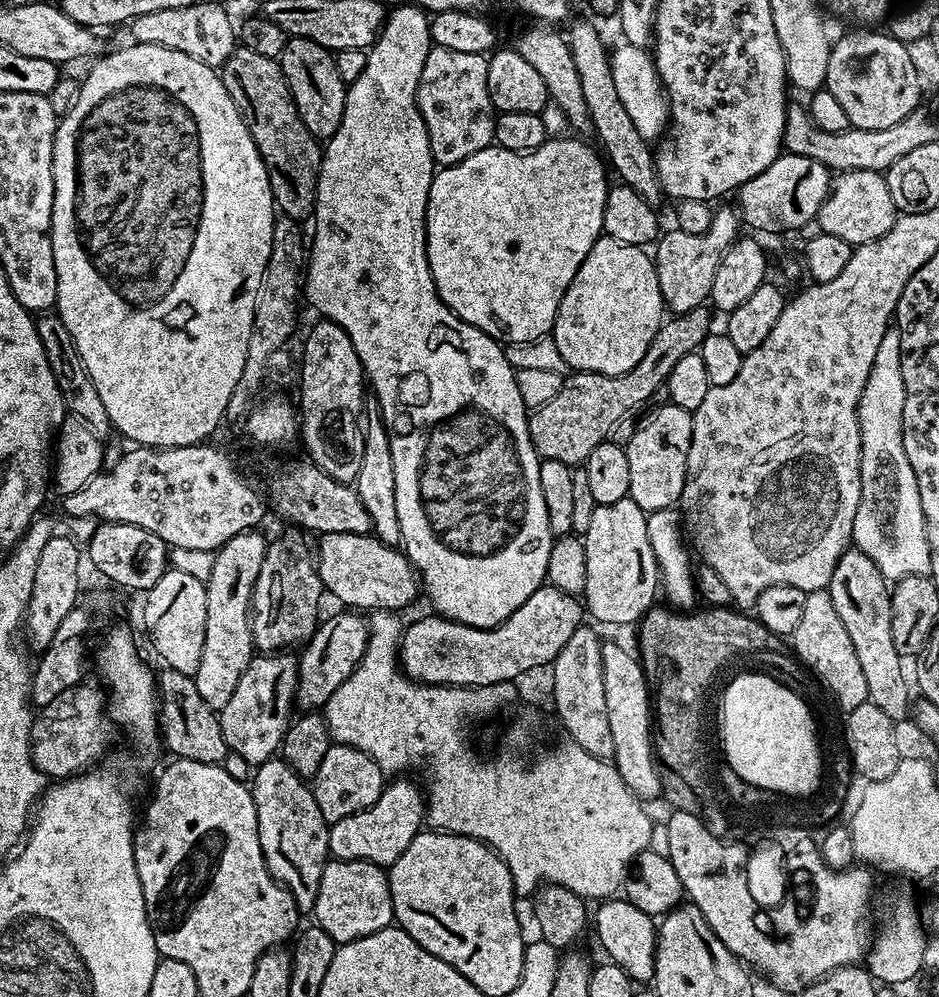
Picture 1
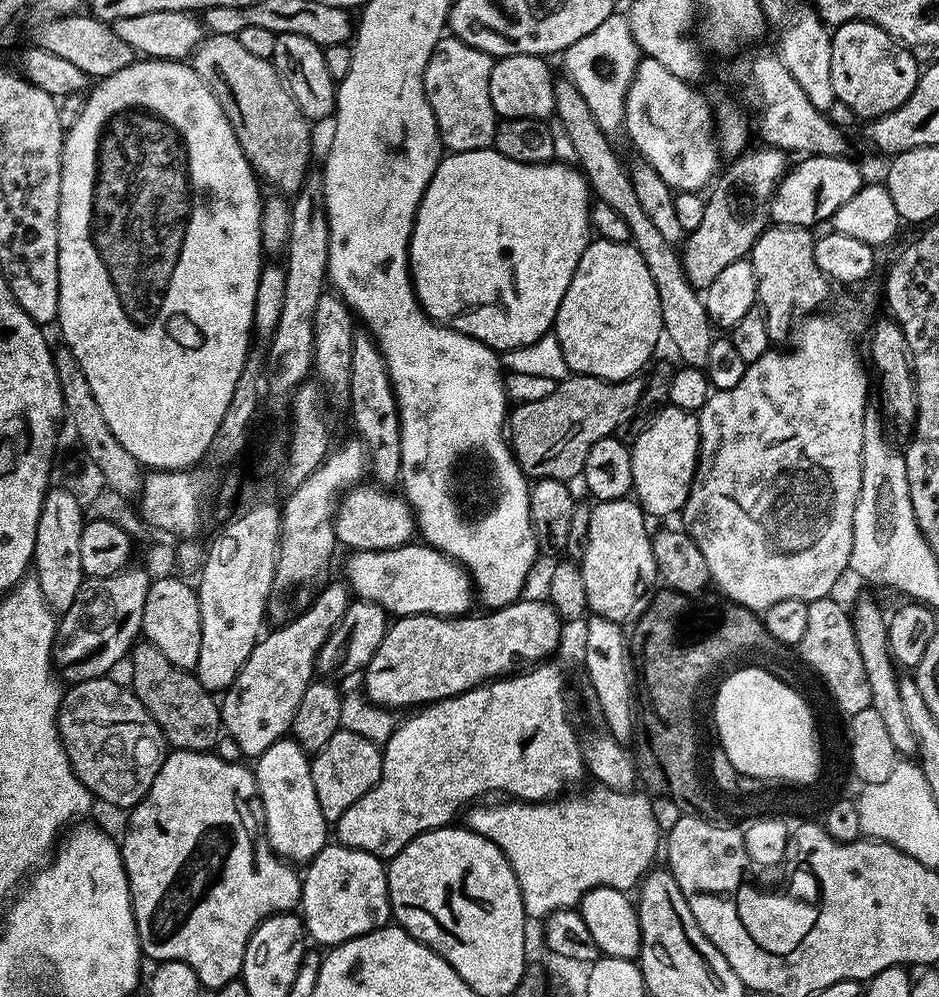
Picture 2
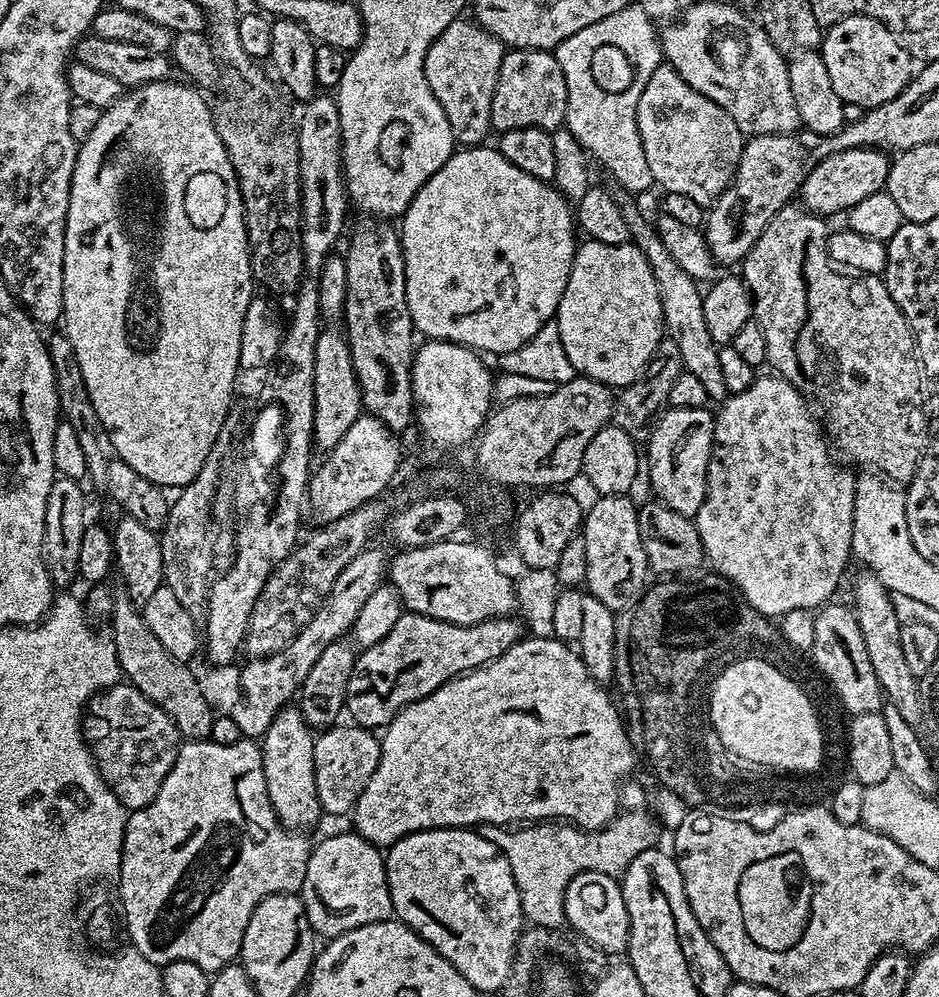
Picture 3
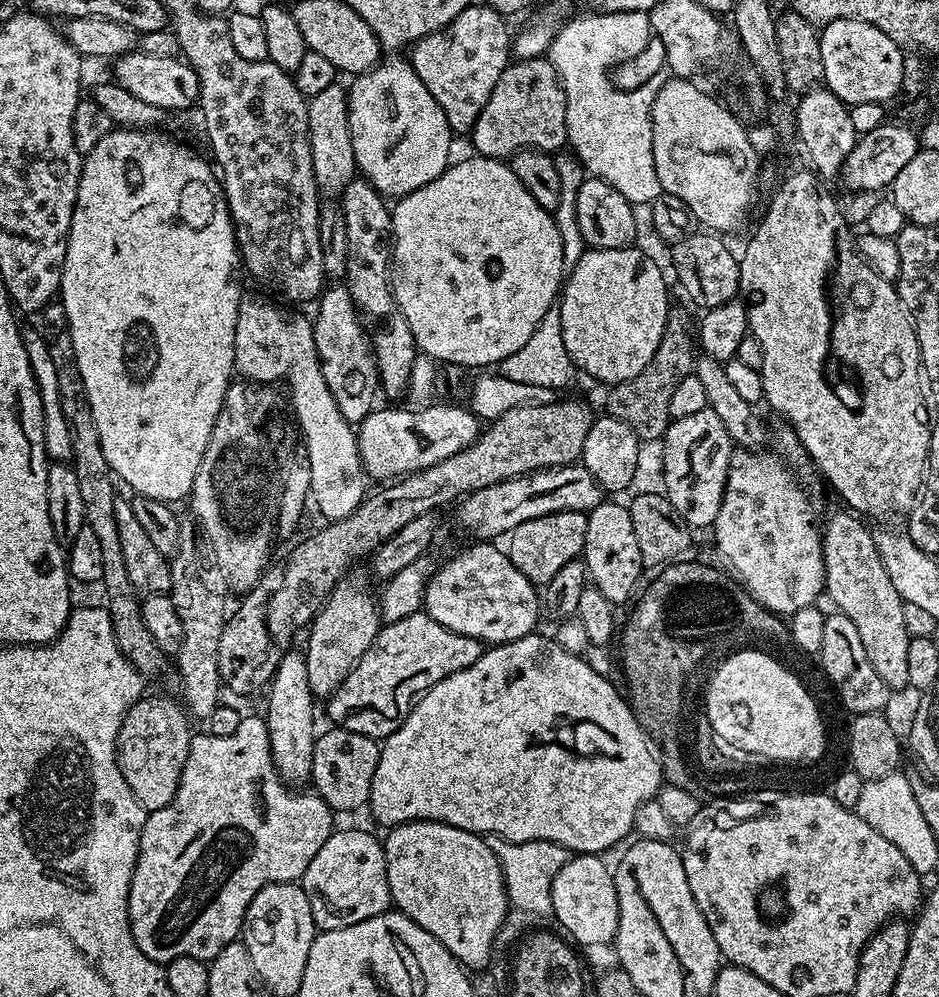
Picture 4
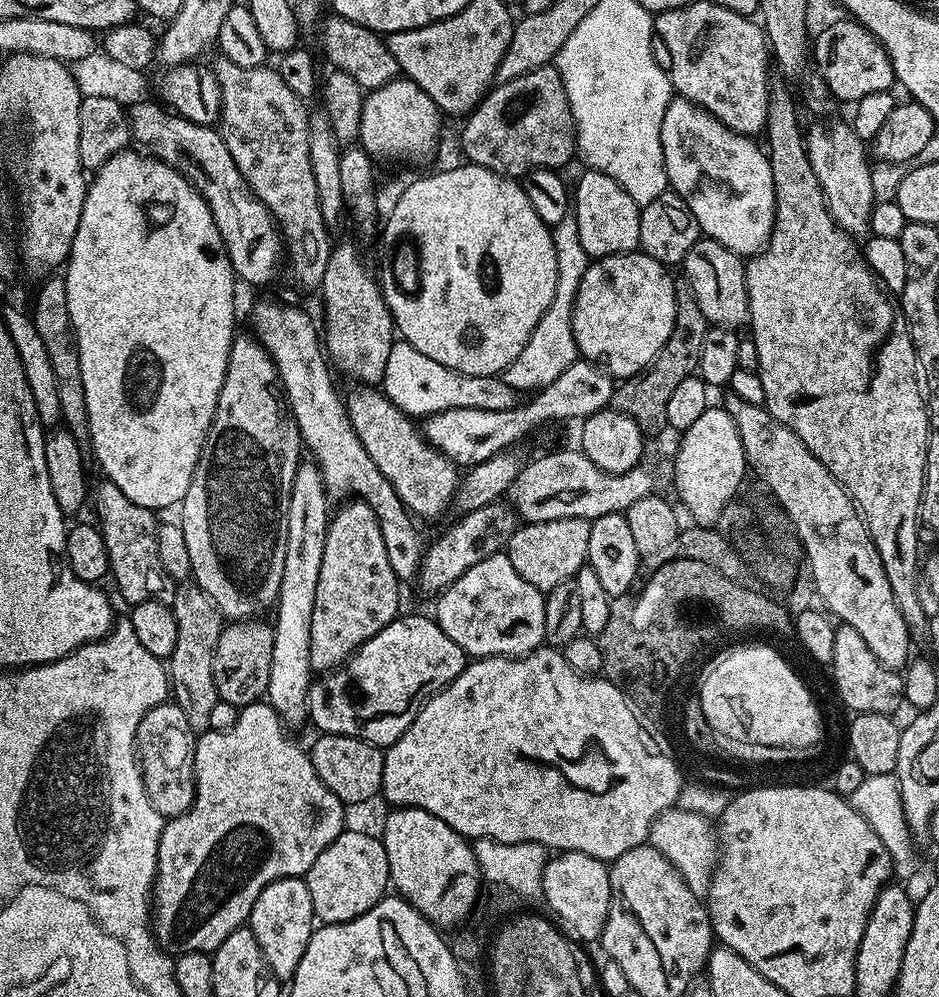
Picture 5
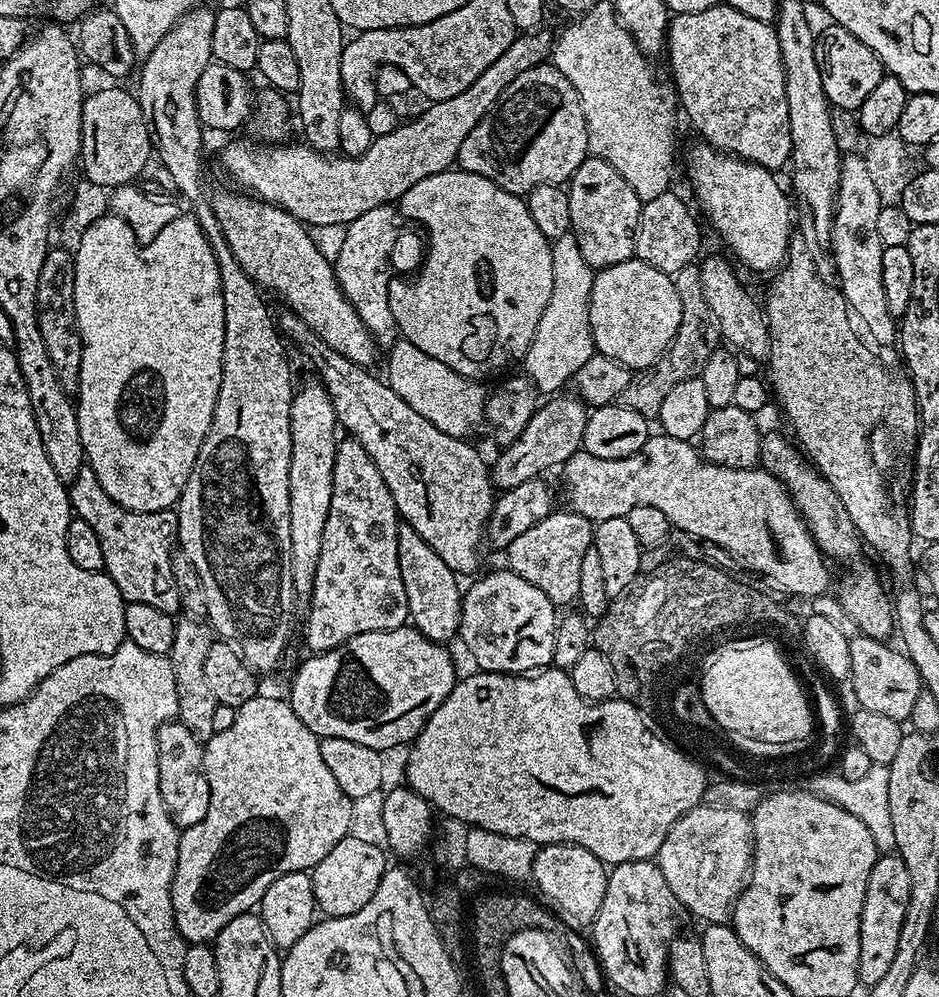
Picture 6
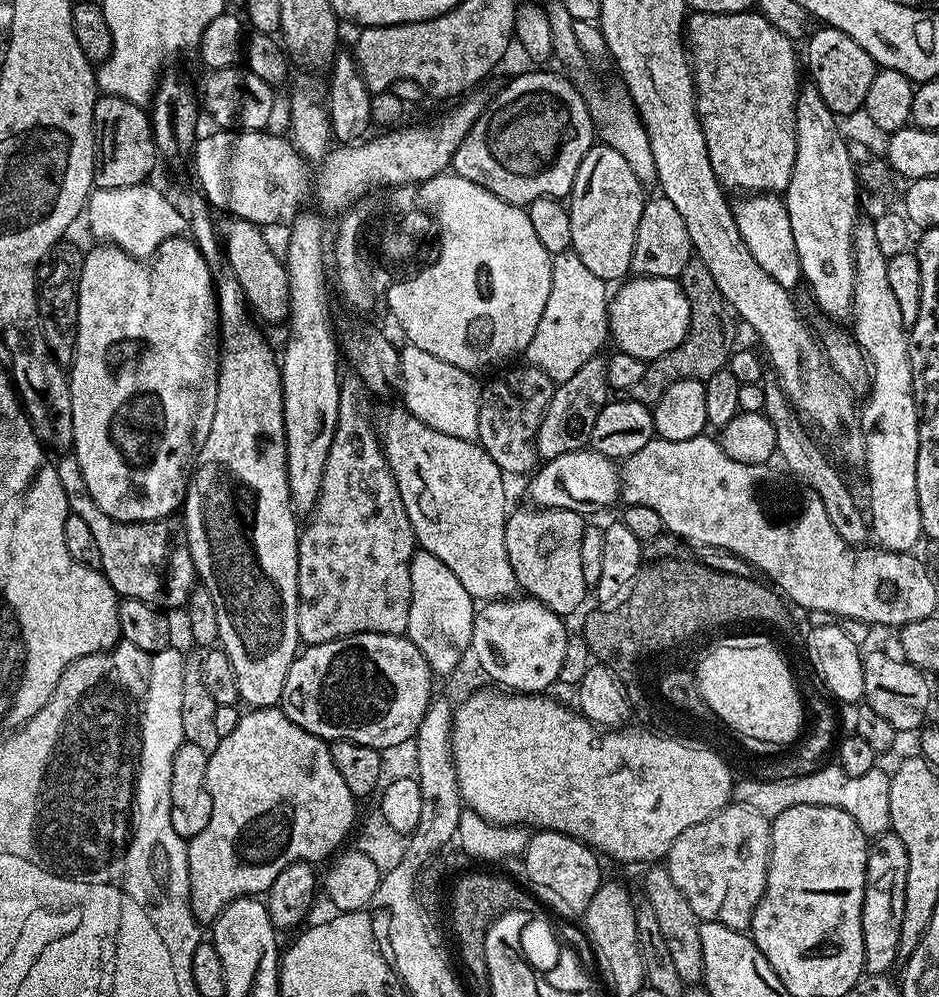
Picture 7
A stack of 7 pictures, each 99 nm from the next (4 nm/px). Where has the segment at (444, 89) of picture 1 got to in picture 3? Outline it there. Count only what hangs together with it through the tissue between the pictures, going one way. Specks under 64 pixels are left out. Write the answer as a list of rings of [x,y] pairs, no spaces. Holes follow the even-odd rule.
[[[456,19],[438,34],[426,54],[424,69],[438,106],[446,110],[446,122],[450,122],[457,145],[480,146],[493,131],[490,102],[494,102],[494,86],[498,86],[498,70],[506,48],[479,24],[464,19]]]

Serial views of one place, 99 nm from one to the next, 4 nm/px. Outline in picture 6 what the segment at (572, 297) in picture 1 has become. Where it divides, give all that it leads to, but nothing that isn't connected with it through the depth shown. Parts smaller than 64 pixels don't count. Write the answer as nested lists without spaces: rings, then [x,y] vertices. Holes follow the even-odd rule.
[[[630,259],[618,262],[618,266],[599,269],[593,275],[590,290],[590,330],[592,347],[597,353],[613,359],[631,370],[648,368],[670,346],[678,326],[682,322],[682,306],[678,298],[676,281],[669,273],[658,270],[646,262]]]

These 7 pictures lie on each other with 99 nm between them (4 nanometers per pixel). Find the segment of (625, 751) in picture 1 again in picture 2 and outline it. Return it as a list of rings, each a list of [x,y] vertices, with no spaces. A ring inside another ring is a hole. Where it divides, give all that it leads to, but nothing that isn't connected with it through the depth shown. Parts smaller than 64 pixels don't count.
[[[595,614],[589,615],[586,620],[586,625],[588,624],[588,629],[584,632],[584,672],[586,675],[588,675],[588,684],[590,687],[592,687],[592,692],[594,695],[596,695],[596,704],[598,707],[600,707],[600,712],[602,715],[604,715],[604,720],[606,723],[607,731],[611,732],[612,737],[614,737],[615,740],[621,741],[621,742],[628,742],[628,739],[632,736],[632,676],[634,680],[634,672],[632,669],[632,672],[630,669],[628,669],[628,656],[630,660],[630,644],[628,641],[628,644],[626,641],[624,641],[624,631],[625,629],[621,627],[621,625],[615,624],[613,620],[610,618],[602,618],[601,616],[597,616]]]

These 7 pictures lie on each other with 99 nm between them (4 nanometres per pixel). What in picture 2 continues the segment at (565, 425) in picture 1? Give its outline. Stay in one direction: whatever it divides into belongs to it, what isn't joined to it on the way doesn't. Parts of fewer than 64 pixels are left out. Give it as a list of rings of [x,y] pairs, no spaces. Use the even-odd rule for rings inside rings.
[[[569,375],[567,380],[559,381],[554,394],[546,398],[538,398],[538,402],[517,404],[511,409],[506,421],[506,436],[512,445],[512,452],[525,476],[533,481],[562,480],[572,482],[584,471],[586,454],[594,442],[613,435],[616,429],[625,423],[631,412],[637,411],[640,399],[646,387],[645,381],[640,381],[639,375],[629,380],[603,380],[597,376]]]

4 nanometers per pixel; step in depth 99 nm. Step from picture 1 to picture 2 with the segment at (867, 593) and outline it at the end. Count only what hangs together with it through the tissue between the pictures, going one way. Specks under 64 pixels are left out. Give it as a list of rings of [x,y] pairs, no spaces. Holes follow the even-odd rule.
[[[860,600],[856,609],[851,609],[852,625],[856,631],[858,642],[858,654],[862,654],[862,667],[866,670],[866,682],[870,682],[870,694],[872,695],[872,708],[882,718],[886,730],[890,734],[890,742],[894,742],[897,753],[901,757],[908,758],[916,751],[916,739],[914,730],[910,730],[910,721],[902,706],[900,694],[900,676],[898,665],[892,659],[892,651],[888,645],[888,620],[886,612],[879,608],[872,600]]]

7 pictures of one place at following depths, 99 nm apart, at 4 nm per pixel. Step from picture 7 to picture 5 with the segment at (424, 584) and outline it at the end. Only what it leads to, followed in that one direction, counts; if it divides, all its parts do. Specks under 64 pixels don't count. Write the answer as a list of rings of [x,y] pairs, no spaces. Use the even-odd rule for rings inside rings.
[[[264,300],[252,308],[252,328],[261,346],[267,348],[272,356],[288,407],[300,431],[303,447],[312,451],[311,459],[320,467],[324,489],[328,491],[329,497],[336,502],[363,498],[371,505],[380,517],[386,555],[390,557],[390,566],[394,566],[394,574],[402,582],[415,581],[424,562],[426,540],[420,537],[416,529],[417,521],[407,506],[397,498],[394,486],[390,486],[382,470],[374,466],[374,458],[370,458],[351,425],[345,397],[332,381],[334,372],[322,347],[317,321],[315,324],[302,309],[292,304]]]

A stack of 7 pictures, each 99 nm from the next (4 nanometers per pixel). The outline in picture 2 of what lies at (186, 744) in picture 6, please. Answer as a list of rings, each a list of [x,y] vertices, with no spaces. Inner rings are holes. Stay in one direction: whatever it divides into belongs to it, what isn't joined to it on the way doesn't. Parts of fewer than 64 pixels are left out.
[[[108,676],[90,678],[86,682],[71,685],[61,695],[58,717],[60,741],[70,758],[70,766],[78,782],[82,782],[82,786],[86,786],[97,801],[105,800],[116,808],[131,810],[144,801],[145,794],[152,789],[154,778],[158,778],[158,770],[170,751],[170,745],[158,722],[154,722],[131,687],[124,685],[123,688],[118,681],[112,679]]]

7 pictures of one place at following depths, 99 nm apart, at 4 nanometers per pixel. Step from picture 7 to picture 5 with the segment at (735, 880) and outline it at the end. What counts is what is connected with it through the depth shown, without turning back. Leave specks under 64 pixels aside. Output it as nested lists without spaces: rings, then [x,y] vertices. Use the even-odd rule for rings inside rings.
[[[675,806],[654,818],[647,843],[657,848],[682,874],[686,886],[698,897],[707,897],[712,881],[712,870],[718,859],[718,832],[713,821],[702,814],[690,814]]]

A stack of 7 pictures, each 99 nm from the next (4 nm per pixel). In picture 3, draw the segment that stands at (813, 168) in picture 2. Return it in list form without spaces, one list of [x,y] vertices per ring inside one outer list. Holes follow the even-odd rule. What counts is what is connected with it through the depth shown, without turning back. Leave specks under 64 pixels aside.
[[[851,148],[835,152],[825,160],[820,160],[814,170],[810,170],[800,187],[799,199],[809,212],[823,218],[835,212],[847,212],[855,204],[862,202],[862,198],[870,198],[870,194],[885,191],[889,163],[889,157],[878,148]]]

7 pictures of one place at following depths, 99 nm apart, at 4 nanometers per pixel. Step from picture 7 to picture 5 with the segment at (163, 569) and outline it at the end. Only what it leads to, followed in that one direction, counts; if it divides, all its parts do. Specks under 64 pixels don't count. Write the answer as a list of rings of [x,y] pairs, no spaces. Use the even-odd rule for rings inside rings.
[[[107,478],[94,488],[94,504],[96,500],[95,523],[98,525],[102,538],[106,542],[106,554],[111,575],[116,575],[124,596],[129,605],[143,600],[162,600],[171,602],[176,597],[177,585],[162,570],[162,561],[158,558],[158,527],[157,513],[151,508],[138,506],[138,502],[130,502],[114,482]]]

